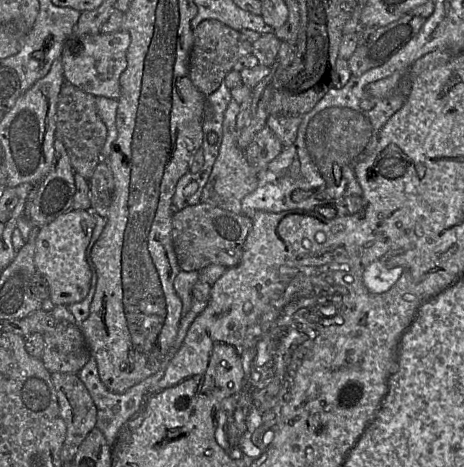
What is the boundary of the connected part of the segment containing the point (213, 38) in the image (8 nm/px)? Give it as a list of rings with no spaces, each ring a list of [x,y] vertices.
[[[207,19],[192,30],[193,44],[189,56],[189,77],[194,86],[205,96],[216,91],[236,61],[252,53],[252,44],[240,31],[215,19]]]

